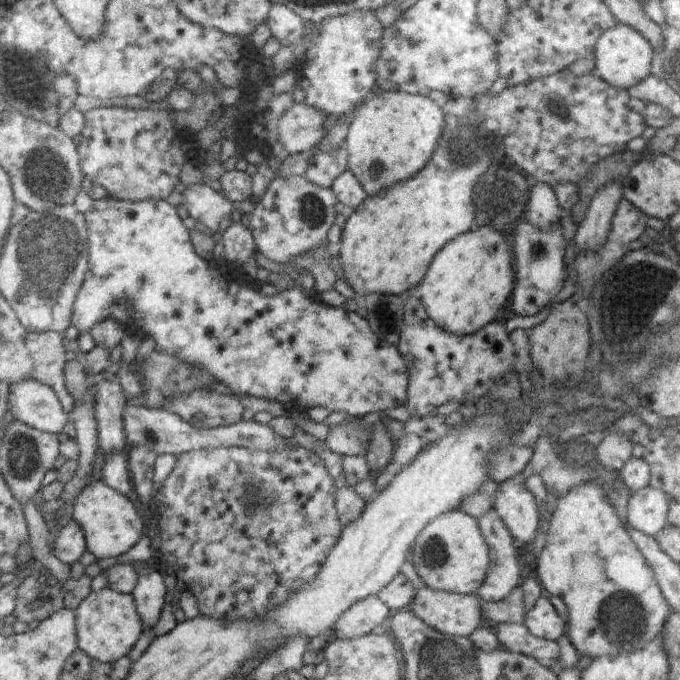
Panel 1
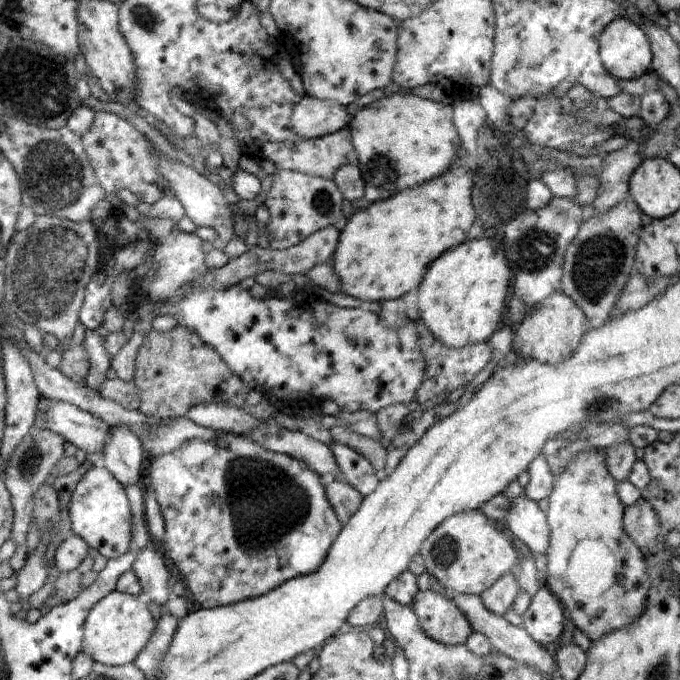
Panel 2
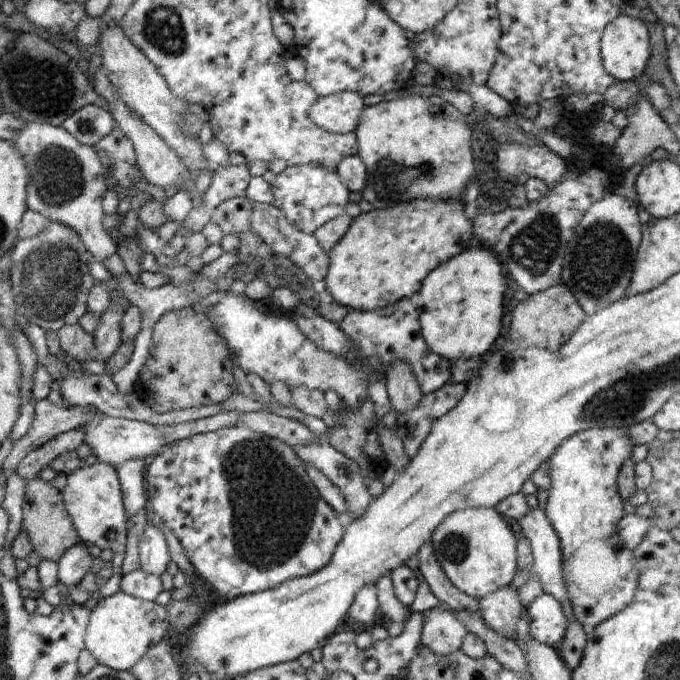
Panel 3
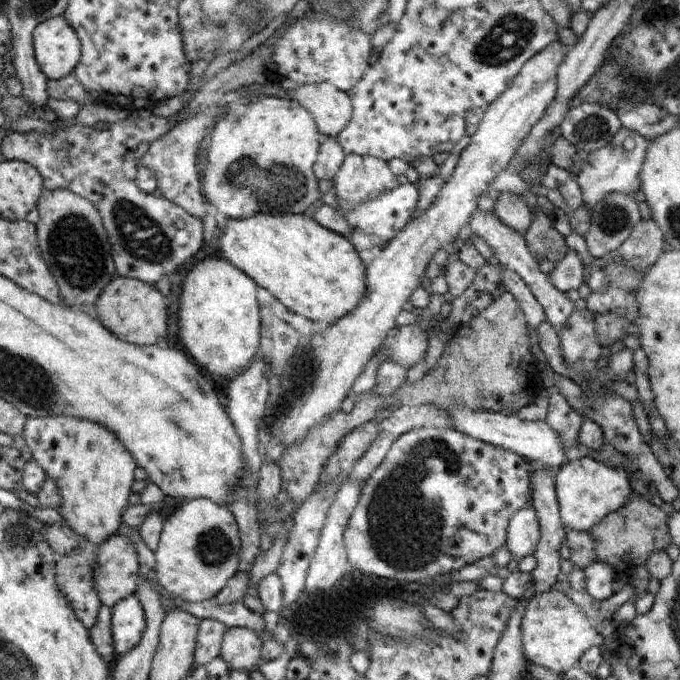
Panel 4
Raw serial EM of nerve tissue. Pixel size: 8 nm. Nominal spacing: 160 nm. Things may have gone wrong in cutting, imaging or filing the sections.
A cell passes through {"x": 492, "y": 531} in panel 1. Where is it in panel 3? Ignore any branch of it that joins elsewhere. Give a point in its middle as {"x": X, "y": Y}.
{"x": 501, "y": 610}

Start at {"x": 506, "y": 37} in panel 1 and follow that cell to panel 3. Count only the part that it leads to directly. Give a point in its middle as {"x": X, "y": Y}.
{"x": 551, "y": 30}

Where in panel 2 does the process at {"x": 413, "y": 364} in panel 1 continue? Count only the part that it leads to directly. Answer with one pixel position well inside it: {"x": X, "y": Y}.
{"x": 447, "y": 370}

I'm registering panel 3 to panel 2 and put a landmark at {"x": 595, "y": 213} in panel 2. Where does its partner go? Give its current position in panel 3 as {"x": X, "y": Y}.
{"x": 595, "y": 213}

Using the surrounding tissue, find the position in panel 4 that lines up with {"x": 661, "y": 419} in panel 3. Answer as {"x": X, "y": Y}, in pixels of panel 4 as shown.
{"x": 18, "y": 419}

